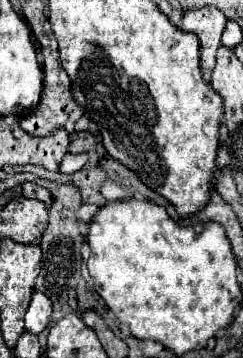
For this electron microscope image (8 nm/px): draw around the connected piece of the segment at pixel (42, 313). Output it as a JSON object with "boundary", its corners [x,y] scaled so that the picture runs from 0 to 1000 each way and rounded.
{"boundary":[[[140,816],[132,844],[107,866],[107,922],[156,939],[198,911],[206,877],[214,877],[214,849],[198,844],[198,827],[181,827],[173,816]]]}

